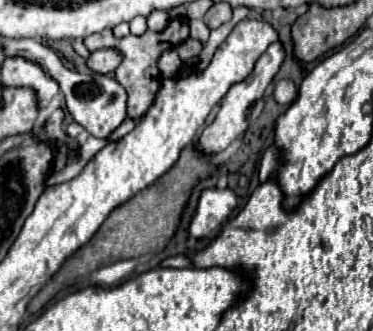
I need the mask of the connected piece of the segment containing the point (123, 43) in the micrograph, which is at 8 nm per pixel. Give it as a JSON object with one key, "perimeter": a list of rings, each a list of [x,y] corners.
{"perimeter":[[[171,18],[167,22],[167,26],[161,30],[161,32],[151,32],[147,30],[145,34],[141,36],[135,36],[135,34],[129,34],[125,38],[115,38],[111,30],[103,30],[103,32],[97,32],[97,34],[91,34],[87,36],[83,42],[87,46],[89,52],[95,52],[99,48],[107,48],[107,46],[113,46],[117,50],[123,52],[123,62],[121,66],[115,70],[115,80],[127,90],[129,94],[129,100],[127,100],[127,114],[129,118],[139,118],[143,116],[149,106],[155,102],[155,96],[157,96],[157,90],[161,88],[161,82],[163,82],[163,76],[159,72],[159,66],[157,66],[157,60],[159,56],[165,52],[165,50],[171,50],[171,48],[177,48],[181,42],[185,42],[189,38],[189,24],[181,18]]]}

